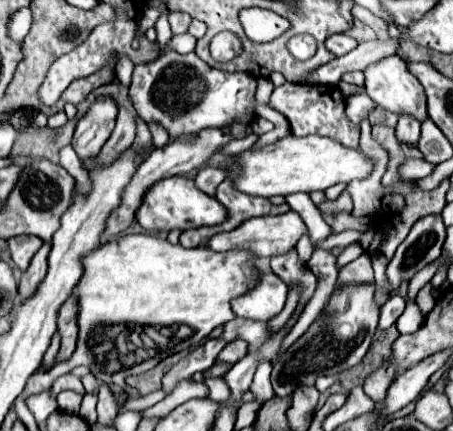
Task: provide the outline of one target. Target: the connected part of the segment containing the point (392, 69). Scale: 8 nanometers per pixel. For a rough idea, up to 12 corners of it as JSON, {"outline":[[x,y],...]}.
{"outline":[[400,56],[364,70],[378,106],[426,120],[422,84]]}

